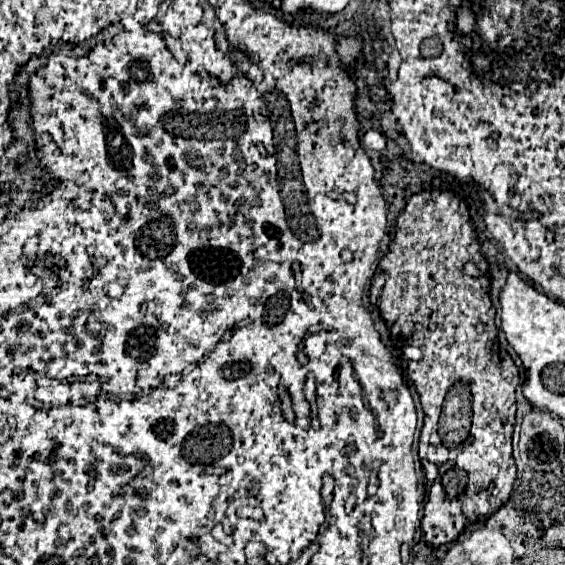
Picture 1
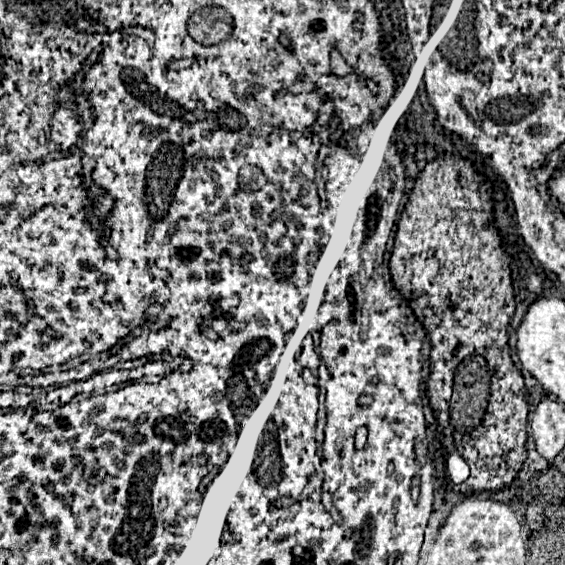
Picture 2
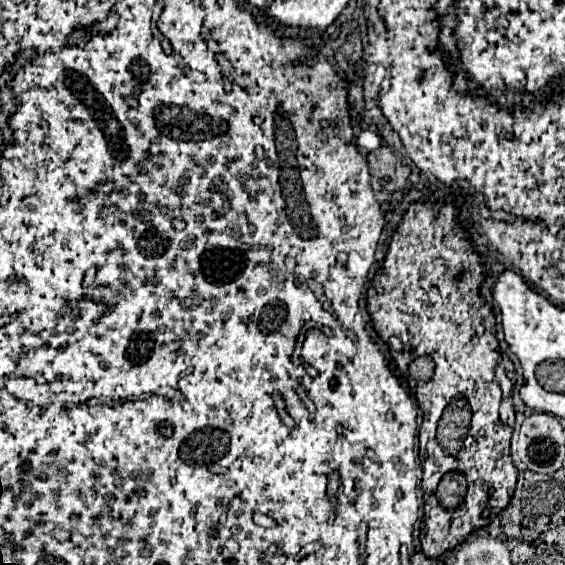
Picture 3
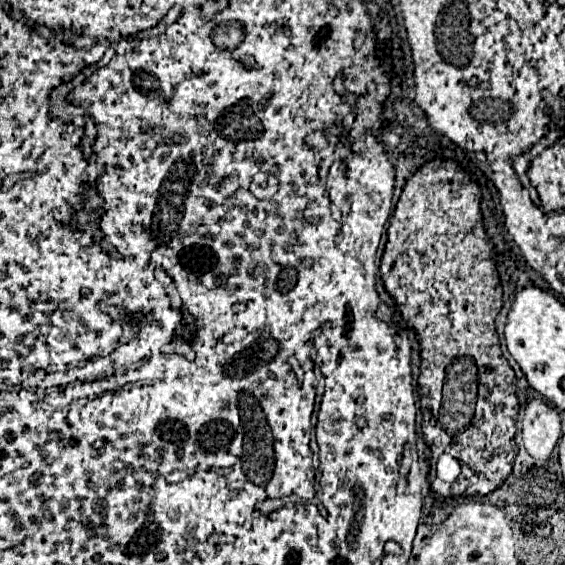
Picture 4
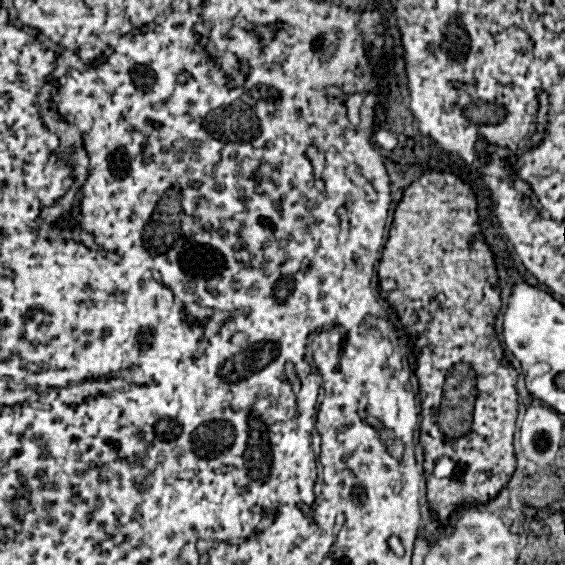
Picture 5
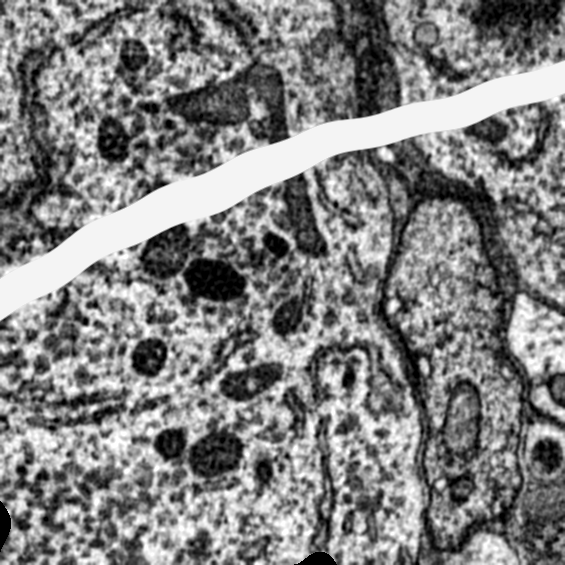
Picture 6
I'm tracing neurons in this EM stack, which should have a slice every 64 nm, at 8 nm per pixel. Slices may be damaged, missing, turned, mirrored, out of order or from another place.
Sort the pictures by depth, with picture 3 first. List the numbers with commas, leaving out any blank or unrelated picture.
3, 1, 6, 5, 4, 2

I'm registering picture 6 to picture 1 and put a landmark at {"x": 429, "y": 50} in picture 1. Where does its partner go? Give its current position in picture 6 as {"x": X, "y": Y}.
{"x": 424, "y": 37}

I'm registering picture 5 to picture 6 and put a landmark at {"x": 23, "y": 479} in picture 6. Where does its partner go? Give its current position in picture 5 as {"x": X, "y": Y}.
{"x": 15, "y": 459}

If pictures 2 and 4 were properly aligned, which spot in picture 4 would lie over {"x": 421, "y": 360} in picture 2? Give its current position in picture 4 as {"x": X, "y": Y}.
{"x": 414, "y": 357}

